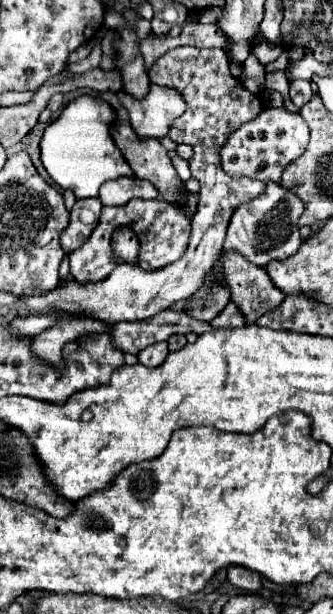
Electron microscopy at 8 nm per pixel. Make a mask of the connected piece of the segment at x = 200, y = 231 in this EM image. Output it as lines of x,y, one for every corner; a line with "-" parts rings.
177,47
165,53
155,61
149,69
151,83
175,87
187,101
187,109
181,117
177,117
169,127
169,137
175,143
187,143
195,149
195,155
189,161
191,175
201,183
199,189
199,205
197,213
191,219
191,237
189,247
183,257
167,267
145,271
145,269
127,269
127,265
115,267
113,273
97,283
75,283
61,281
53,291
43,295
19,297
19,303
31,313
51,313
51,311
69,311
69,313
87,313
93,319
101,319
105,323
115,321
139,321
147,319
163,309
163,305
173,305
175,301
183,301
183,297
191,297
195,289
199,289
199,281
203,281
203,273
215,265
215,257
225,241
225,231
229,219
241,203
255,199
263,193
265,183
251,177
229,177
229,173
221,167
221,149
227,143
229,133
239,129
239,125
255,119
265,103
259,95
249,93
241,79
235,79
229,73
229,59
223,49
197,49
197,47

